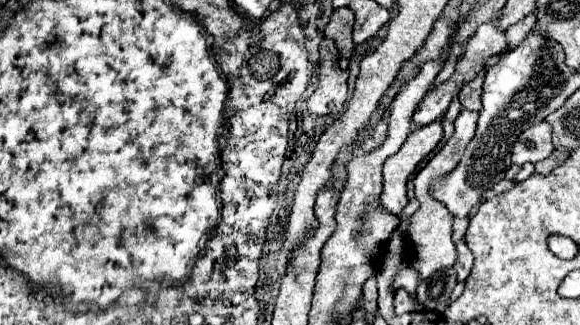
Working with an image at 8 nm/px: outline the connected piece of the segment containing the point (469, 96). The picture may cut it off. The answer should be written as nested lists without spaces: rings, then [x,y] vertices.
[[[479,74],[477,78],[473,78],[471,82],[467,82],[461,92],[459,92],[459,100],[463,104],[463,108],[479,112],[483,108],[481,104],[481,84],[483,84],[483,76]]]

